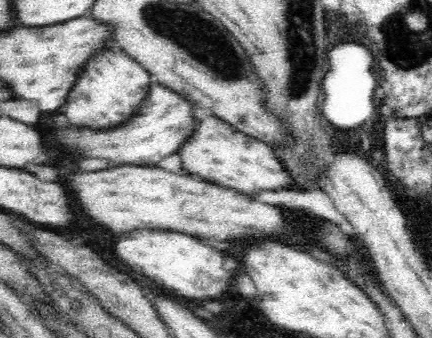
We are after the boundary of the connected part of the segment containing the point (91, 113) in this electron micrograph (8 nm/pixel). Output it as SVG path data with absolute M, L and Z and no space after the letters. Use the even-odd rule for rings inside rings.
M113 45L93 56L81 73L67 95L63 114L71 124L89 126L93 130L114 130L115 127L125 126L125 122L137 115L154 81L142 65Z

